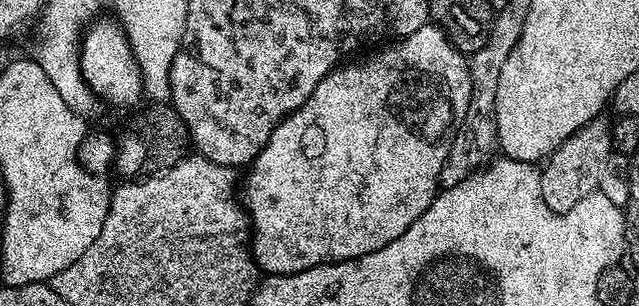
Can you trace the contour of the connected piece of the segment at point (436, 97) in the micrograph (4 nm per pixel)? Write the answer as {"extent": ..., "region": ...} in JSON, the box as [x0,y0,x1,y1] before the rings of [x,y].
{"extent":[243,24,471,274],"region":[[[427,24],[411,36],[394,41],[392,44],[382,45],[374,49],[366,58],[358,62],[346,61],[344,64],[332,70],[327,77],[319,80],[315,92],[307,96],[298,110],[288,114],[271,132],[267,144],[259,152],[259,156],[248,167],[249,175],[245,178],[245,198],[243,205],[249,216],[251,227],[251,249],[253,261],[256,262],[258,271],[270,274],[298,274],[307,268],[326,266],[332,262],[346,262],[359,256],[367,256],[403,236],[423,212],[433,202],[433,197],[439,192],[441,169],[449,155],[449,149],[453,143],[453,137],[461,129],[461,121],[465,119],[467,104],[471,100],[471,76],[466,55],[455,49],[451,40],[435,25]]]}

